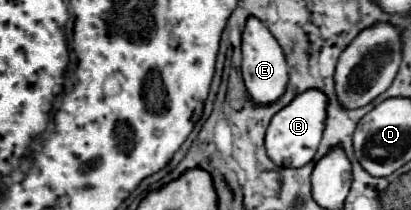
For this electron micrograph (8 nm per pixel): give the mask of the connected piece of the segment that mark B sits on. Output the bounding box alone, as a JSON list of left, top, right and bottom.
[266,89,328,167]

